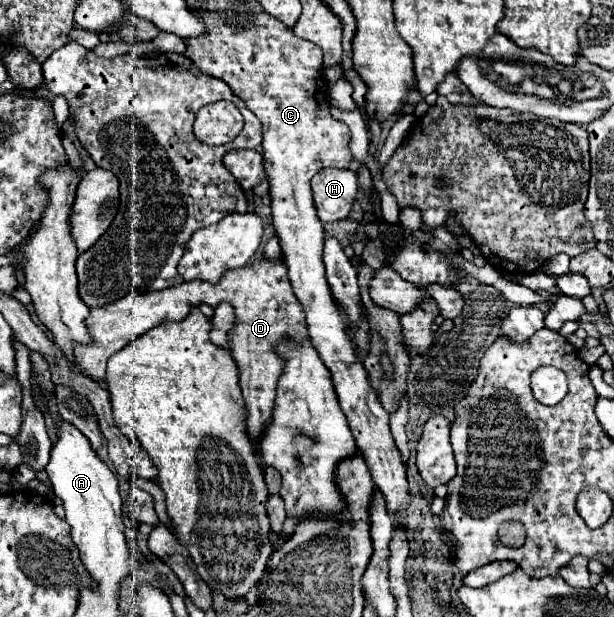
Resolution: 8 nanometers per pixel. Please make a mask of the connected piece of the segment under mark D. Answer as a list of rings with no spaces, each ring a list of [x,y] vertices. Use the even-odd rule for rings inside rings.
[[[256,261],[252,265],[246,265],[246,269],[234,269],[234,273],[226,273],[226,277],[222,277],[222,285],[206,285],[206,281],[192,281],[162,291],[128,293],[120,301],[114,301],[104,307],[94,307],[86,317],[86,327],[92,341],[74,343],[74,363],[88,377],[104,381],[108,357],[120,351],[128,341],[146,333],[154,325],[160,325],[164,319],[174,321],[186,317],[192,305],[206,303],[215,308],[221,302],[230,303],[236,311],[236,323],[228,333],[228,345],[240,371],[240,389],[246,407],[246,431],[250,441],[258,445],[262,437],[260,431],[268,425],[268,419],[272,417],[276,401],[276,383],[284,373],[286,365],[286,361],[278,357],[274,347],[280,339],[308,339],[304,309],[292,293],[286,265],[282,261]]]

